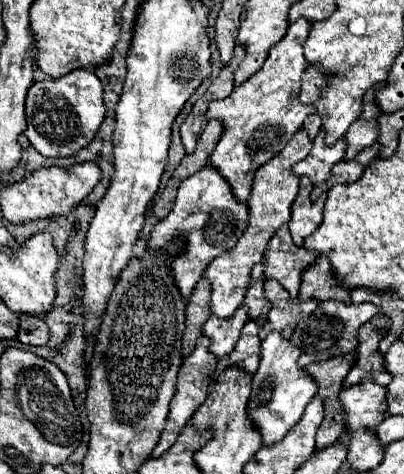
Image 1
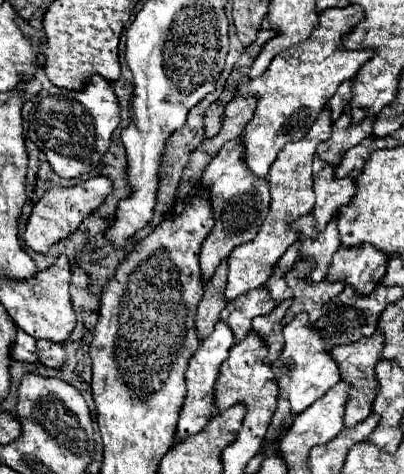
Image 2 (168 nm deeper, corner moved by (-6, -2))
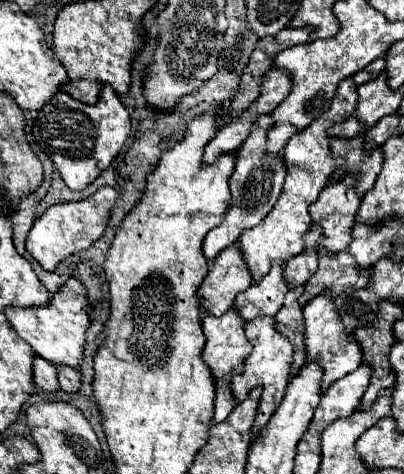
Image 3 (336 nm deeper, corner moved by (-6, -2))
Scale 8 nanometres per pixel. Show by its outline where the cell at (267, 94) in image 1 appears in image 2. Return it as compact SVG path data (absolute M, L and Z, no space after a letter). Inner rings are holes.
M350 4L346 8L328 8L320 12L320 24L306 42L296 44L278 54L262 76L254 80L250 78L238 88L236 96L254 94L258 98L254 118L242 132L246 146L244 160L256 176L268 174L270 164L284 148L284 144L300 140L302 134L306 134L316 122L318 114L328 104L328 100L336 94L336 88L346 78L354 78L362 64L368 62L368 58L374 54L374 50L340 48L342 36L346 36L358 22L362 22L362 16L364 10L358 4Z

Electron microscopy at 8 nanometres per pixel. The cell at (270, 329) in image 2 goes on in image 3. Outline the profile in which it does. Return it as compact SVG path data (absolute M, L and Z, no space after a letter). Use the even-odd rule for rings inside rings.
M302 286L298 290L290 290L286 294L284 306L274 316L276 330L284 338L288 338L292 342L292 346L294 346L294 362L290 366L288 382L300 372L300 368L304 366L304 360L306 360L304 358L306 352L304 352L304 346L302 346L302 308L298 304L298 296L302 294L302 290L304 290Z

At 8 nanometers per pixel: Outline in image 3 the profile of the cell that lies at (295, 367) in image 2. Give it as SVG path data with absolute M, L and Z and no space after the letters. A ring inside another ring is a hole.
M322 292L314 300L304 306L304 348L306 360L316 362L322 368L322 394L330 388L332 382L344 378L346 374L354 372L362 364L362 350L354 342L352 334L342 330L342 322L338 322L338 314L334 314L334 304L330 292Z

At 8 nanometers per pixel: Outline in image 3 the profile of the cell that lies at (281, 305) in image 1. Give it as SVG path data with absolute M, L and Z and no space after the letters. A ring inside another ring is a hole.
M328 250L318 252L318 270L316 274L306 282L304 292L300 296L300 304L304 306L324 290L332 292L332 298L336 298L342 292L354 292L362 286L366 286L370 276L370 270L356 270L354 260L344 254L330 254Z

